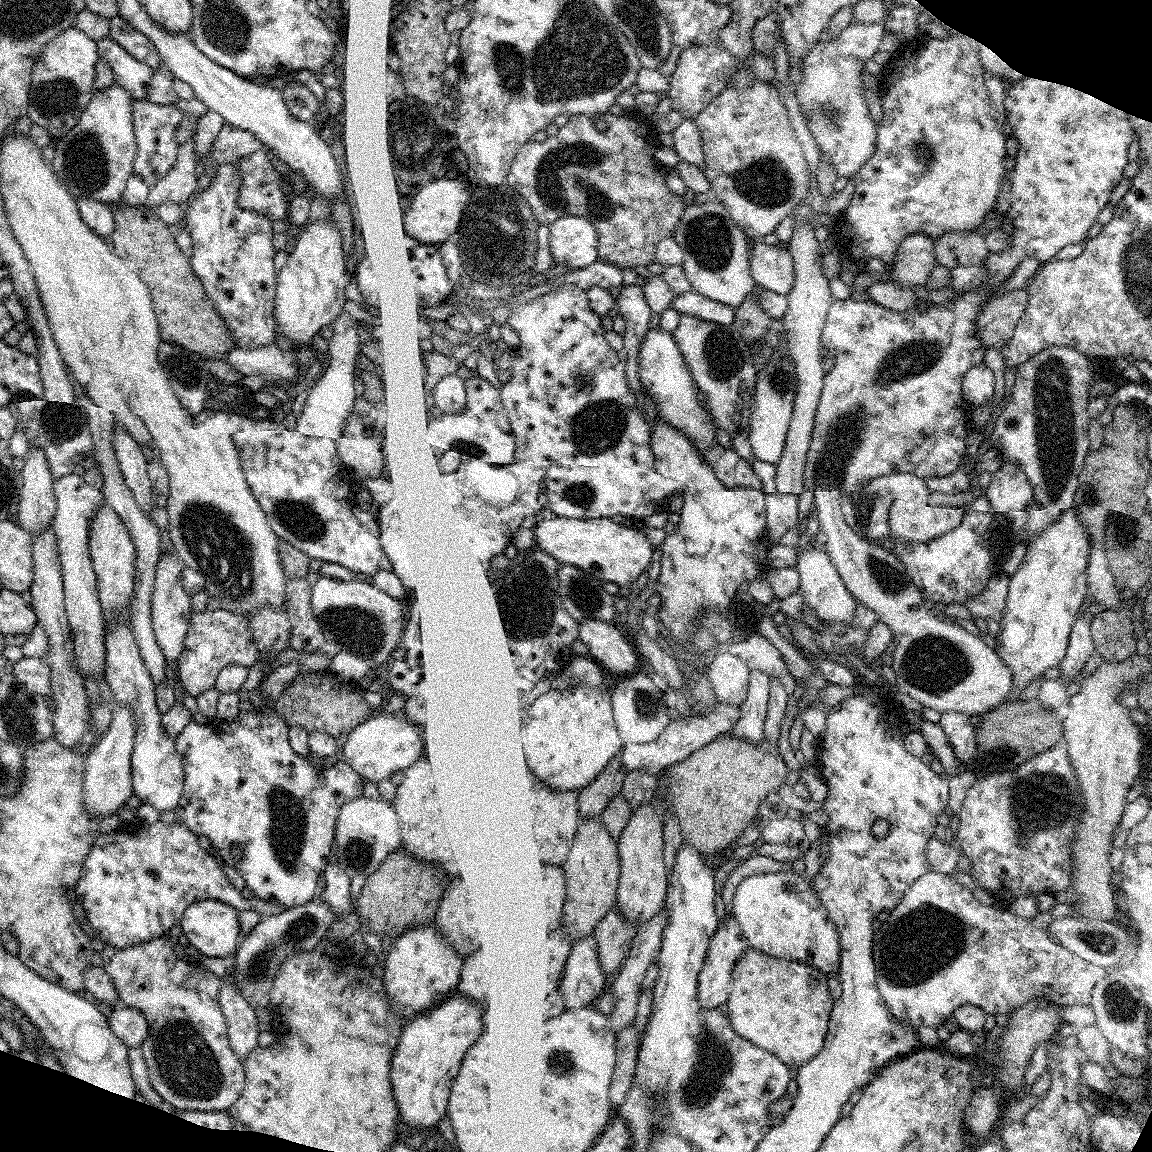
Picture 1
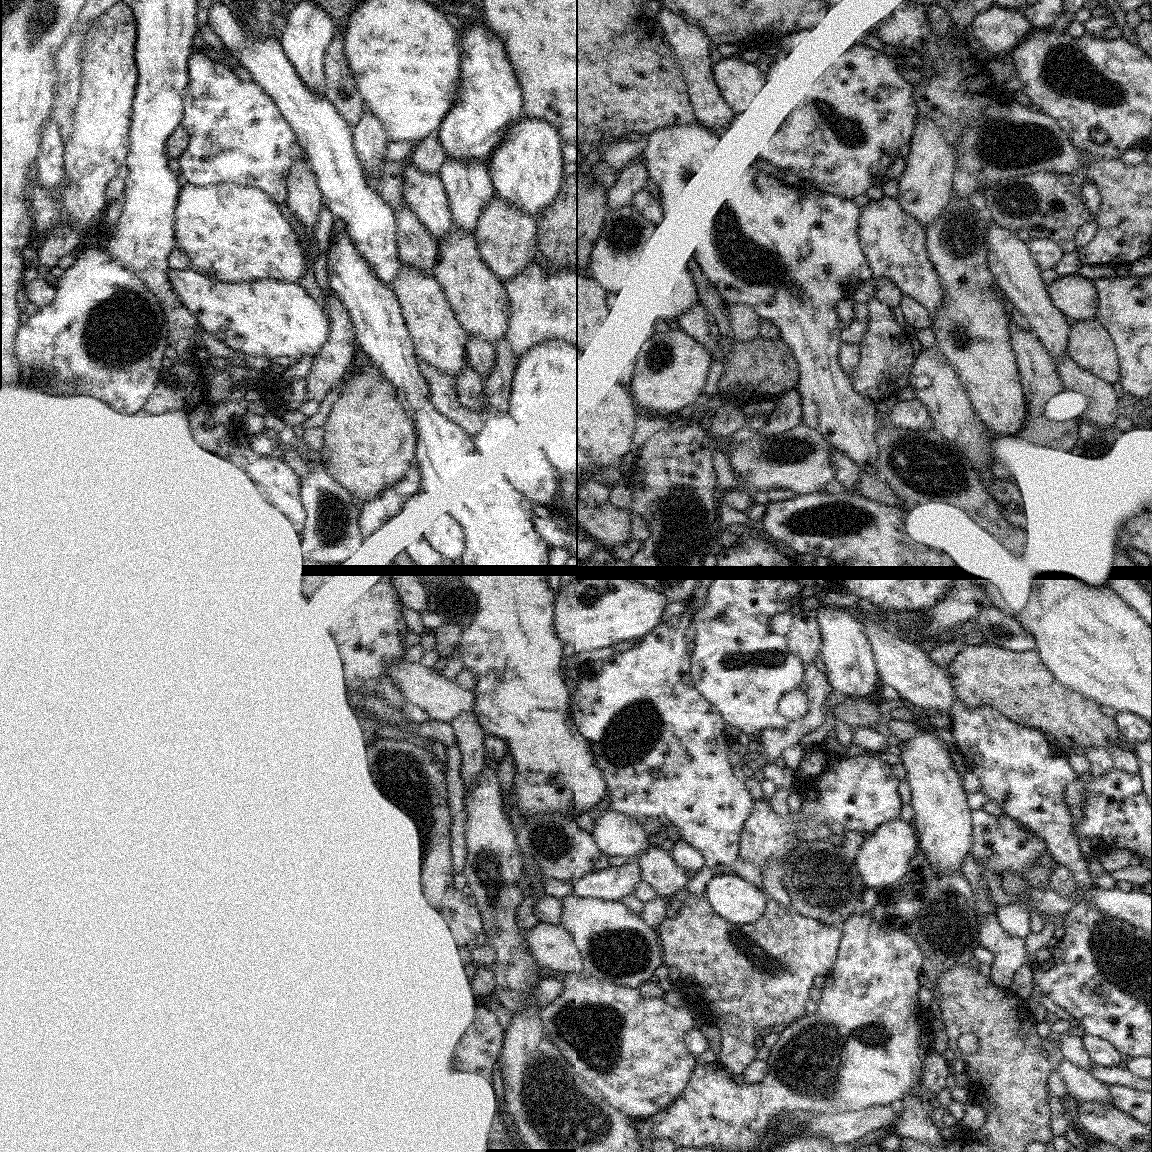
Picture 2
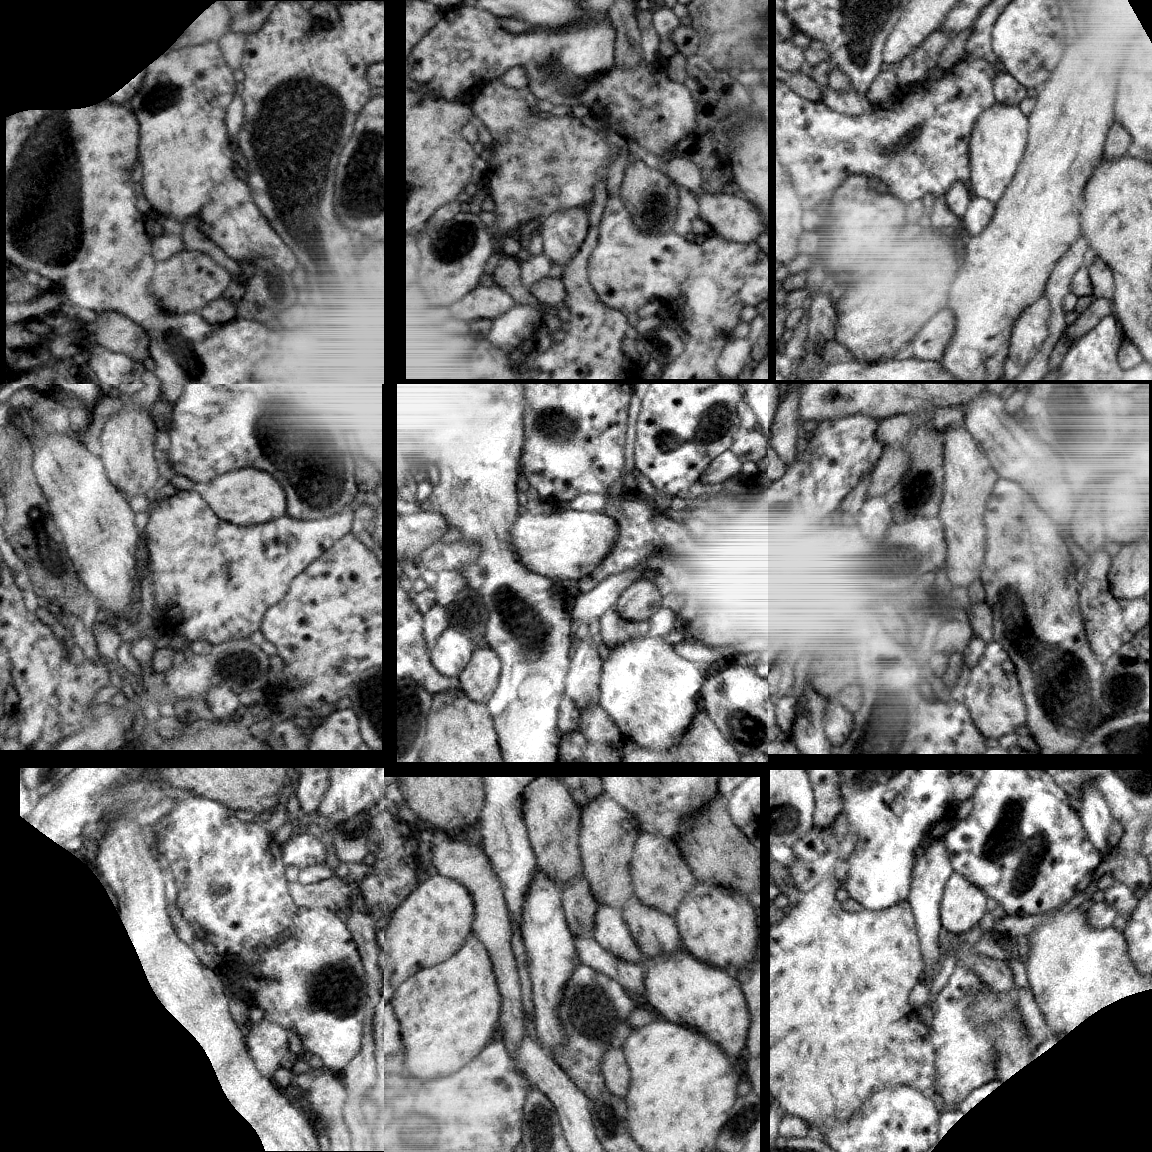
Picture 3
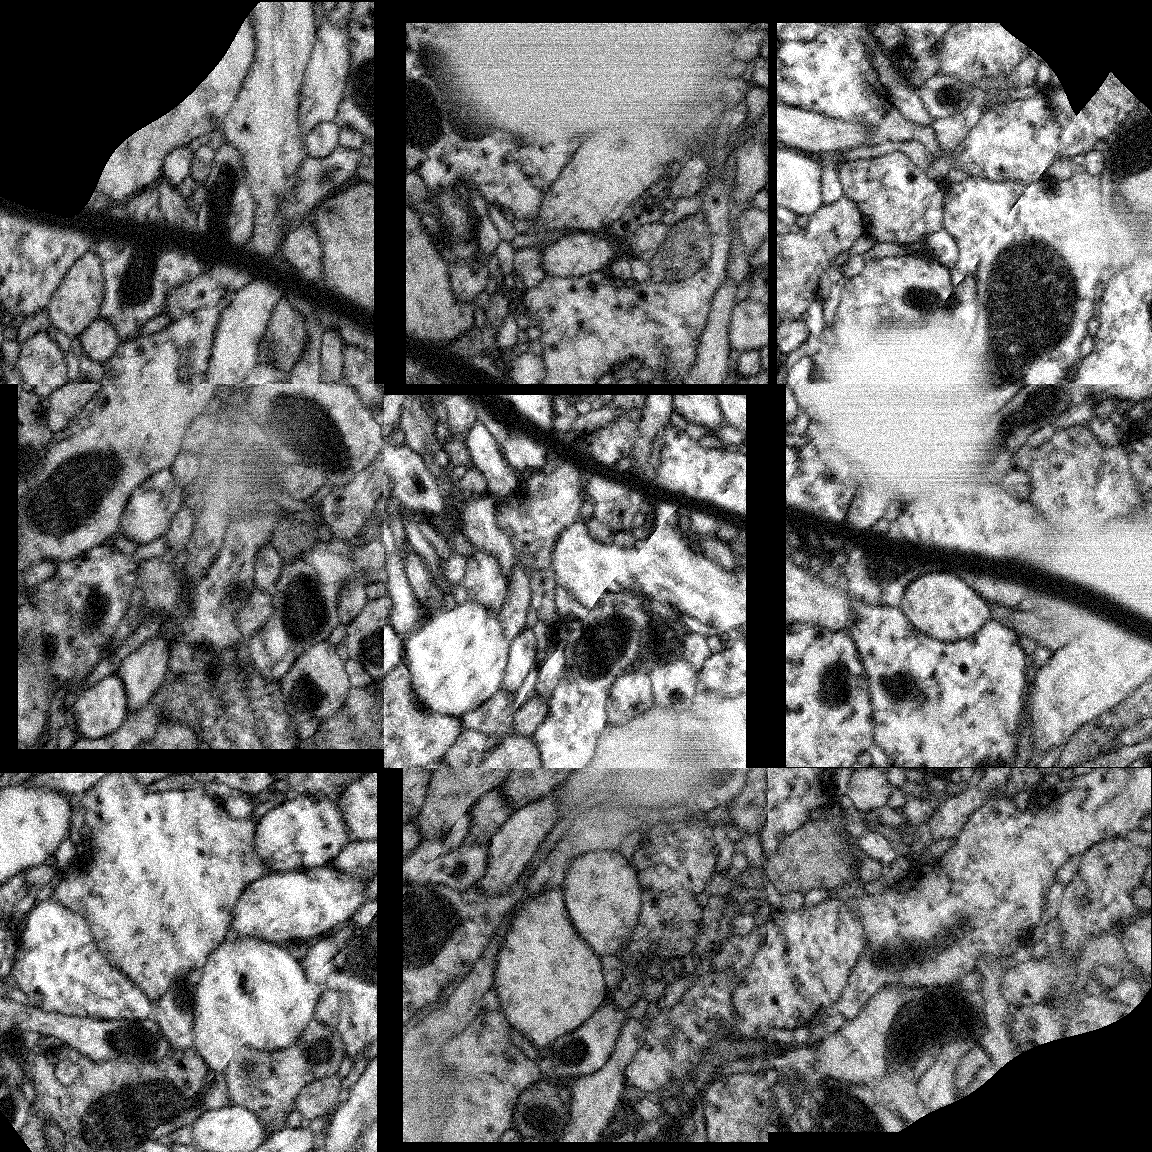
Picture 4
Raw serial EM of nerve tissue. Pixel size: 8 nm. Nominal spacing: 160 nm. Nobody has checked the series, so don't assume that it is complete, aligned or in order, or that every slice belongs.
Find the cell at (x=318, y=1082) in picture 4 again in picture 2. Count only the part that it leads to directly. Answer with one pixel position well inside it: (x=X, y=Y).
(x=340, y=0)

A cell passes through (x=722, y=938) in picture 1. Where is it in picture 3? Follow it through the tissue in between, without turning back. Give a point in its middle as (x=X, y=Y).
(x=573, y=1105)

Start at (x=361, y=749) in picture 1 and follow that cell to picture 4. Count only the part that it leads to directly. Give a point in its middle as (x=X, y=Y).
(x=381, y=637)

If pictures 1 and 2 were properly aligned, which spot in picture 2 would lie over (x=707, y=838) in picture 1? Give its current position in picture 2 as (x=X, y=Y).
(x=376, y=355)

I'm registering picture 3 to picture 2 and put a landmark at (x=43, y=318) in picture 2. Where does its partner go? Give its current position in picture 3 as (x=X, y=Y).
(x=261, y=1020)

